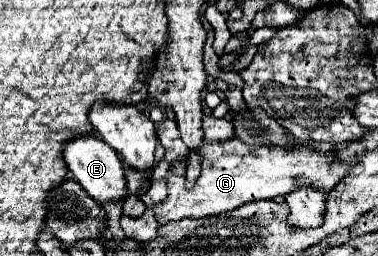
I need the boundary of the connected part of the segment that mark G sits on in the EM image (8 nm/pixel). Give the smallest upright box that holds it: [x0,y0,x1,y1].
[153,118,347,224]

